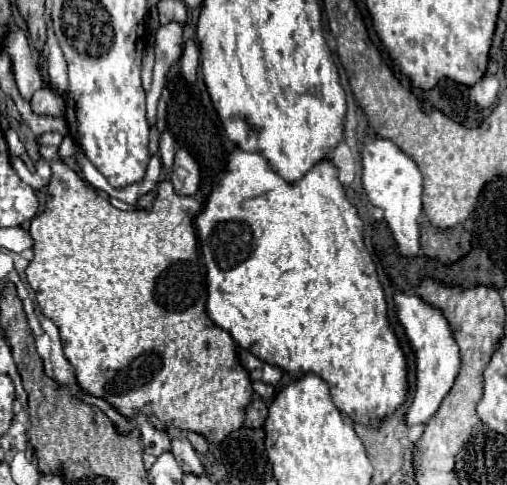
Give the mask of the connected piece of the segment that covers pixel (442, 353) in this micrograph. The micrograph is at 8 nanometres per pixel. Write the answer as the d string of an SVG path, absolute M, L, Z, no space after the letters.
M397 293L395 303L397 303L397 319L405 327L405 333L417 355L417 391L405 417L407 425L411 427L411 425L427 423L433 417L433 413L439 409L441 401L453 387L453 381L459 373L461 359L459 359L457 341L453 339L453 331L447 319L443 317L441 309L433 307L431 303L425 303L417 295L407 295L407 293Z

